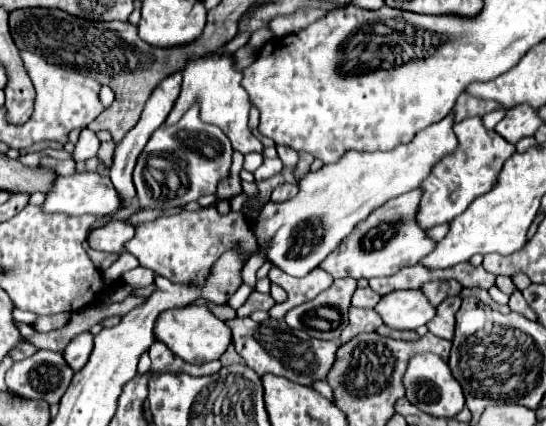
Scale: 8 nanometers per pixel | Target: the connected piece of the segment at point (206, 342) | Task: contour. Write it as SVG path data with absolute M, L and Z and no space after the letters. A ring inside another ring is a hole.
M189 305L185 309L167 309L167 311L163 311L159 315L157 323L155 323L155 339L165 343L181 359L185 359L189 363L195 363L195 365L201 365L205 361L219 359L225 353L227 345L231 343L231 331L207 307Z

